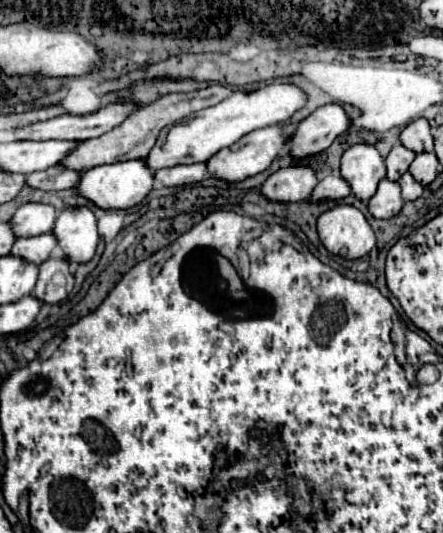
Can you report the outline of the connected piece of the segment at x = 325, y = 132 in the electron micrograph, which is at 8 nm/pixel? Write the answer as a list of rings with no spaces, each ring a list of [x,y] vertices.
[[[337,103],[323,105],[313,111],[309,117],[299,121],[295,133],[291,133],[289,153],[295,159],[303,159],[309,155],[317,155],[325,151],[335,137],[349,129],[349,117],[345,115],[343,107]]]

